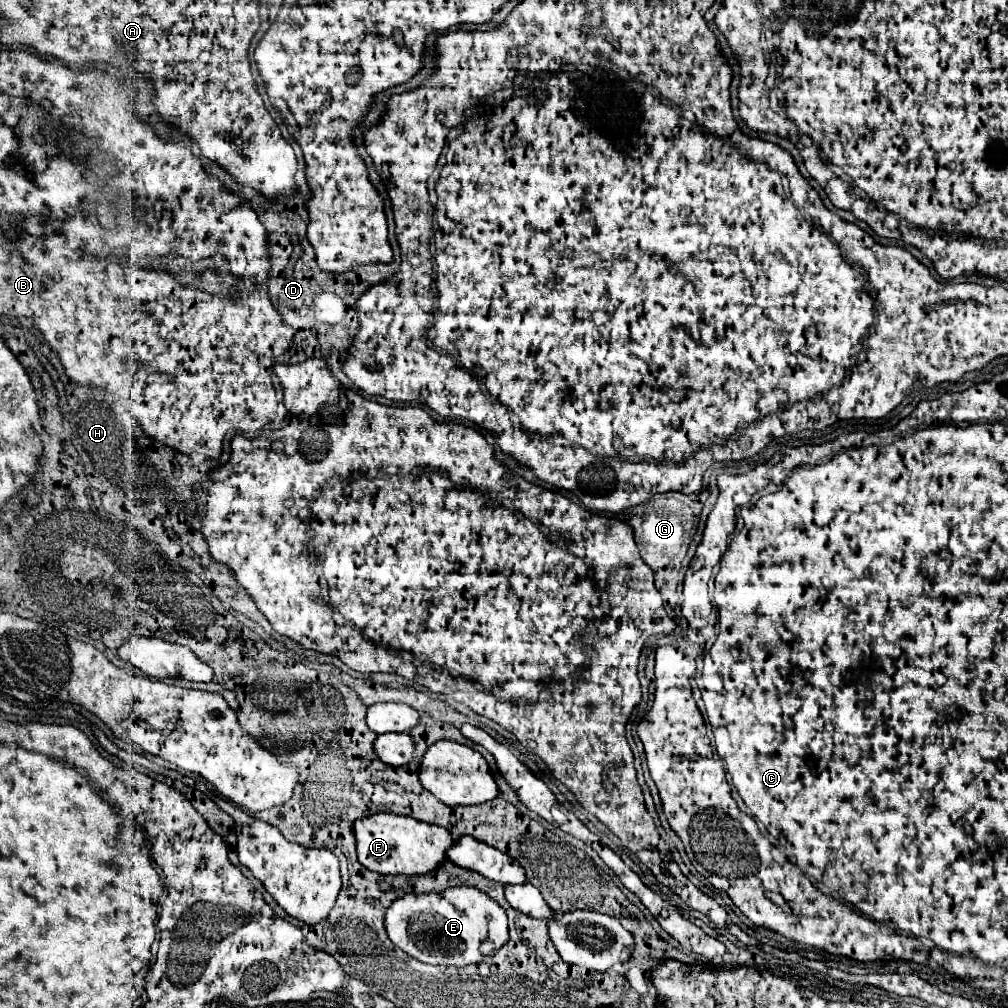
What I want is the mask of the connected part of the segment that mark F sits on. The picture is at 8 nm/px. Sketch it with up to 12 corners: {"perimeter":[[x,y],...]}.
{"perimeter":[[388,812],[356,820],[358,860],[378,874],[424,876],[456,840]]}

